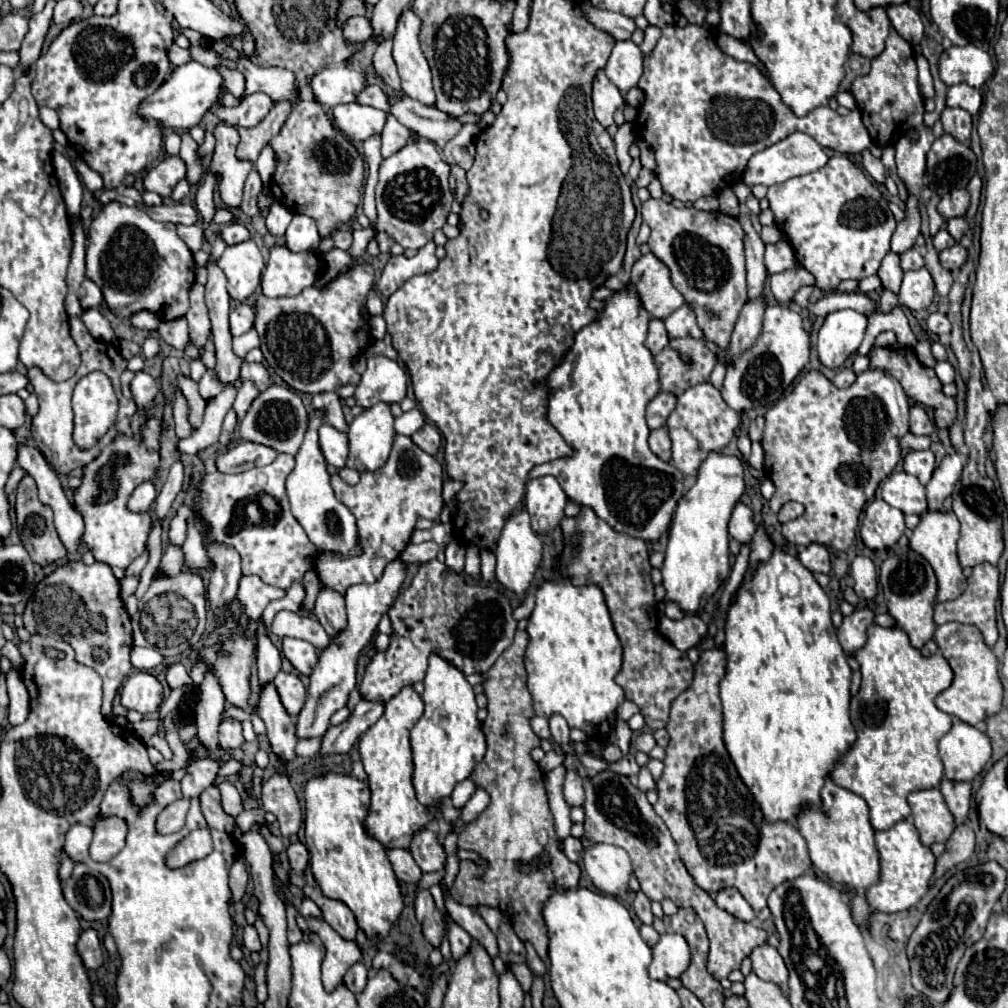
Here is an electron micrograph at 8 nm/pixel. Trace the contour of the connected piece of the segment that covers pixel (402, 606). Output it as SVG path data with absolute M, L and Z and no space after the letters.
M432 560L428 564L422 564L412 578L412 584L400 592L388 610L390 622L392 622L392 636L390 646L384 652L376 652L370 664L366 666L366 674L360 682L360 694L364 700L372 702L388 702L392 696L400 692L402 686L414 684L418 680L424 680L428 658L432 654L438 654L452 666L456 666L462 674L474 674L474 672L486 672L492 668L492 664L498 660L498 656L512 644L514 632L516 632L516 620L514 620L514 608L512 600L506 592L500 592L498 588L490 584L466 584L464 578L454 572L452 568L440 568L438 560Z

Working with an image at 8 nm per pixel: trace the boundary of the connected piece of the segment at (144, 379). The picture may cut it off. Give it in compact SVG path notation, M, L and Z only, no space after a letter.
M136 372L132 382L130 382L130 392L132 392L132 398L136 402L138 408L146 408L154 402L154 396L156 396L156 382L150 374L146 372Z

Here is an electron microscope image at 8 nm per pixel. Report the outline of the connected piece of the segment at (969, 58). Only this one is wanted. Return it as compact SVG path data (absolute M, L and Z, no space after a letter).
M974 44L968 46L952 46L940 56L940 78L946 86L954 84L968 84L980 88L994 72L990 56L976 48Z

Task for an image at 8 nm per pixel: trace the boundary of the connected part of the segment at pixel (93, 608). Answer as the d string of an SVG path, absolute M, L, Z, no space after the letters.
M66 562L58 566L42 582L38 582L34 600L30 600L24 610L24 626L32 634L56 634L72 644L72 648L76 650L76 660L80 664L92 666L102 676L102 714L114 720L112 700L122 686L122 680L132 670L132 628L130 616L120 596L120 582L112 574L112 568L104 562L94 562L90 566L84 562Z

